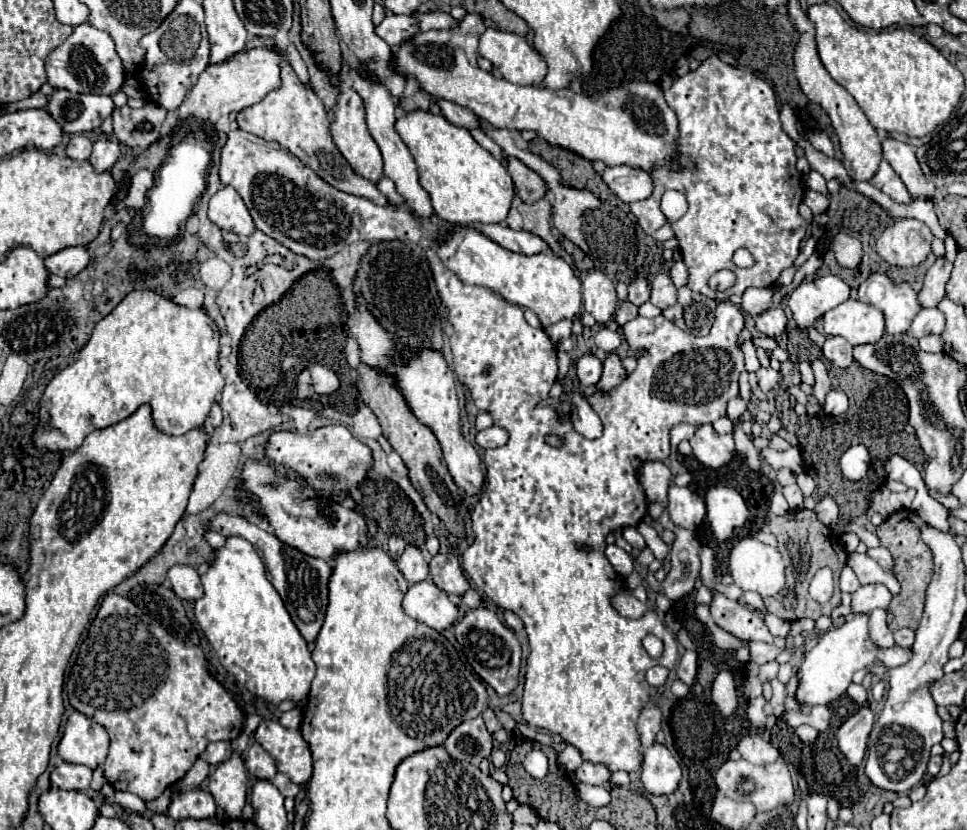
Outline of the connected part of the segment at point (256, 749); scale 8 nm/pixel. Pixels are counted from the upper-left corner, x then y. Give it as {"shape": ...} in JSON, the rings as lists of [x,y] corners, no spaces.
{"shape":[[[260,744],[250,746],[246,756],[246,768],[252,776],[262,780],[272,780],[276,776],[276,762]]]}

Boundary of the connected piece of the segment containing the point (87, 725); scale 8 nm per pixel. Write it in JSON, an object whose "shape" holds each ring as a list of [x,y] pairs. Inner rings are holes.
{"shape":[[[74,710],[66,722],[58,754],[66,762],[96,768],[108,754],[108,734],[98,722]]]}

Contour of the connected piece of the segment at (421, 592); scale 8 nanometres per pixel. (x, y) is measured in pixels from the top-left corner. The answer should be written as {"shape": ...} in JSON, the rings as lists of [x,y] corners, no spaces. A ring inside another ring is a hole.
{"shape":[[[432,580],[412,584],[402,600],[402,608],[408,616],[438,632],[450,628],[458,618],[456,604]]]}

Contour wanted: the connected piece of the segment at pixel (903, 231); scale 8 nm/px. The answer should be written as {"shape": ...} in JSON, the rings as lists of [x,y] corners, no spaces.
{"shape":[[[902,218],[888,226],[876,242],[876,252],[890,266],[918,266],[930,254],[934,236],[924,222],[914,218]]]}

